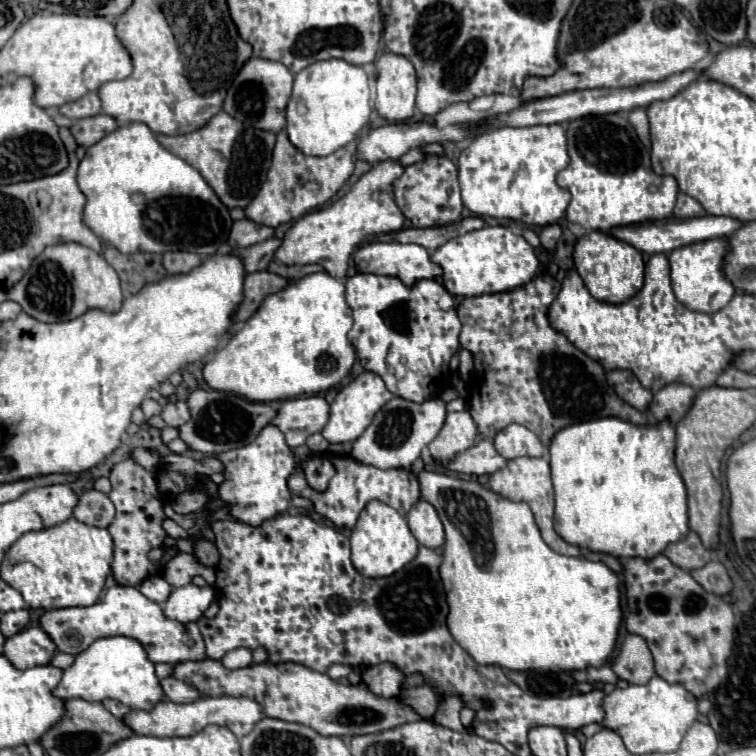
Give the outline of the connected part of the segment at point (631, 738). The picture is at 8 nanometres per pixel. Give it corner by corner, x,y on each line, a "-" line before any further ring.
654,676
644,686
618,686
614,692
604,696
602,708
604,718
600,724
608,730
614,730
632,754
678,750
684,734
698,718
696,698
680,684
668,684
660,676

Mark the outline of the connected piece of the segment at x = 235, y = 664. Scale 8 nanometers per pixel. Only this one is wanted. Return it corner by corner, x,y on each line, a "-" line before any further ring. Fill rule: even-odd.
236,648
222,658
222,664
226,668
244,668
250,662
252,662
252,650
248,650
248,648

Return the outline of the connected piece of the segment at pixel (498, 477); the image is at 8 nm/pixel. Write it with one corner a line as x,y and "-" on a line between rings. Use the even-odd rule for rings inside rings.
514,458
510,460
502,470
496,470
494,474
490,474
490,490
508,498
508,500
522,500
530,506
530,510
534,512
534,518
536,518
536,524
540,528
540,534
542,534
542,540
558,554
564,554
564,556
580,556
582,550
578,546
570,546
566,544
556,532
554,532
554,526
552,526
552,516
554,516
554,490
552,490
552,482
550,482
550,466
548,466
548,460
544,458

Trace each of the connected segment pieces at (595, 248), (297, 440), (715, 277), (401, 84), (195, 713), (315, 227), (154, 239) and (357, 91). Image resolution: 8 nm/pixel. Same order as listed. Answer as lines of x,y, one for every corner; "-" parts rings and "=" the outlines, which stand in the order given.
590,232
576,242
574,266
584,280
588,292
608,304
622,304
636,296
644,286
644,260
642,254
626,242
620,242
604,232
=
304,396
284,400
272,420
274,426
286,436
290,448
302,446
310,434
316,434
324,428
328,420
328,402
322,396
=
712,238
704,242
694,242
682,248
676,248
668,254
670,260
670,280
672,280
672,290
678,298
680,304
694,312
718,312
722,310
734,296
734,288
728,280
724,280
720,266
722,266
722,256
726,254
728,244
724,238
=
384,52
376,60
376,112
388,122
406,122
414,114
416,74
410,60
=
218,696
218,698
200,698
192,704
172,704
170,700
160,700
150,712
148,710
132,710
124,716
124,724
140,736
158,736
158,738
172,738
172,736
192,736
200,732
208,724
226,726
238,738
246,736
252,726
262,718
262,708
250,698
234,698
234,696
=
386,160
372,166
372,170
360,176
360,180
340,200
326,208
308,212
296,220
284,234
280,248
274,252
274,258
286,266
320,264
332,278
344,280
348,260
366,236
396,232
402,228
404,214
398,210
392,198
392,182
402,172
404,168
396,160
=
128,124
122,126
114,132
110,132
108,136
104,136
100,142
96,142
94,146
86,148
86,156
82,158
80,166
78,166
78,174
76,174
78,186
82,190
82,194
86,196
86,206
84,206
84,216
82,222
98,236
102,238
102,242
112,244
114,248
118,248
122,254
134,254
134,252
168,252
168,250
186,250
186,252
196,252
196,254
214,254
228,238
230,226
232,226
232,218
228,214
228,208
218,200
218,196
214,194
214,190
206,184
206,180
200,176
200,172
196,168
192,168
190,164
186,164
182,158
170,154
166,148
162,148
158,144
158,140
154,138
154,134
150,132
150,128
146,124
=
324,60
310,64
294,76
294,88
286,106
286,134
294,148
306,156
328,156
352,142
366,126
370,116
370,80
362,66
352,66
344,60

